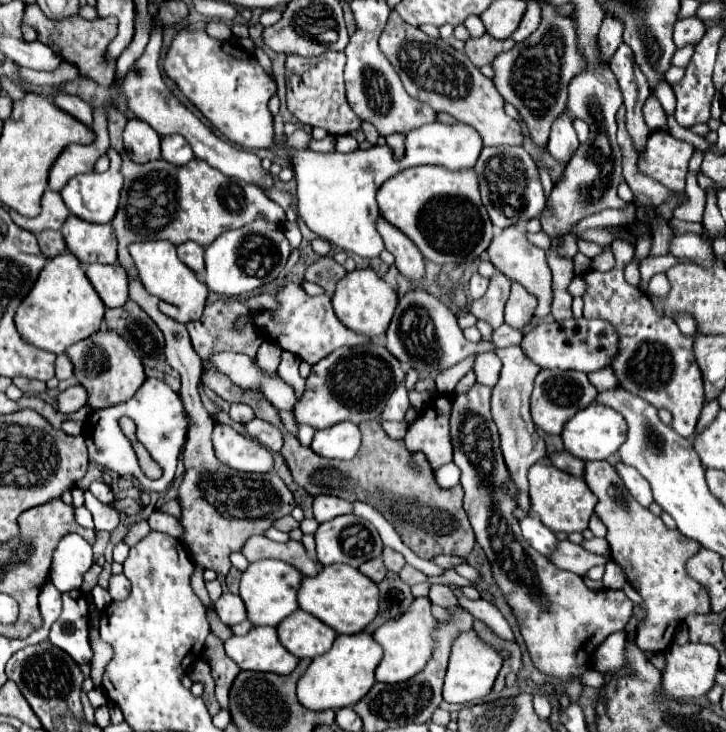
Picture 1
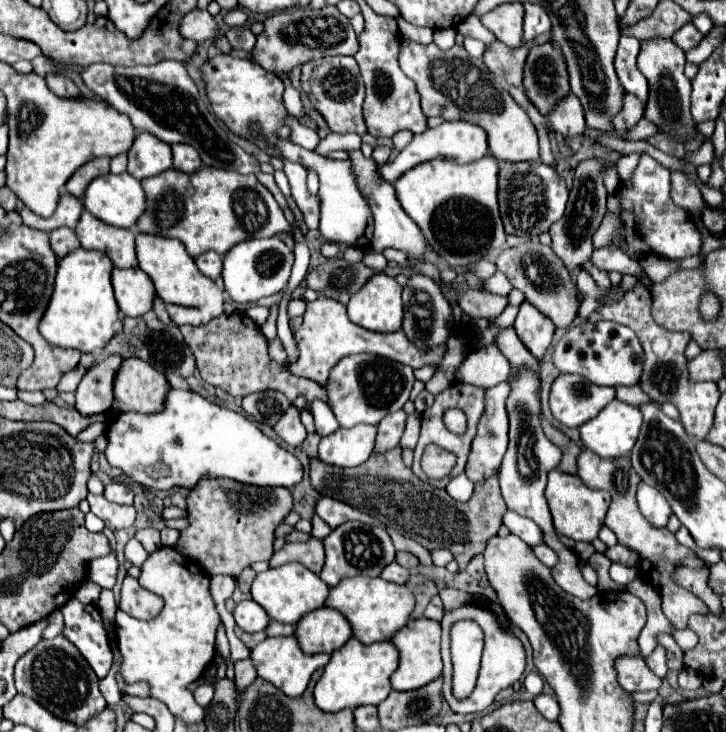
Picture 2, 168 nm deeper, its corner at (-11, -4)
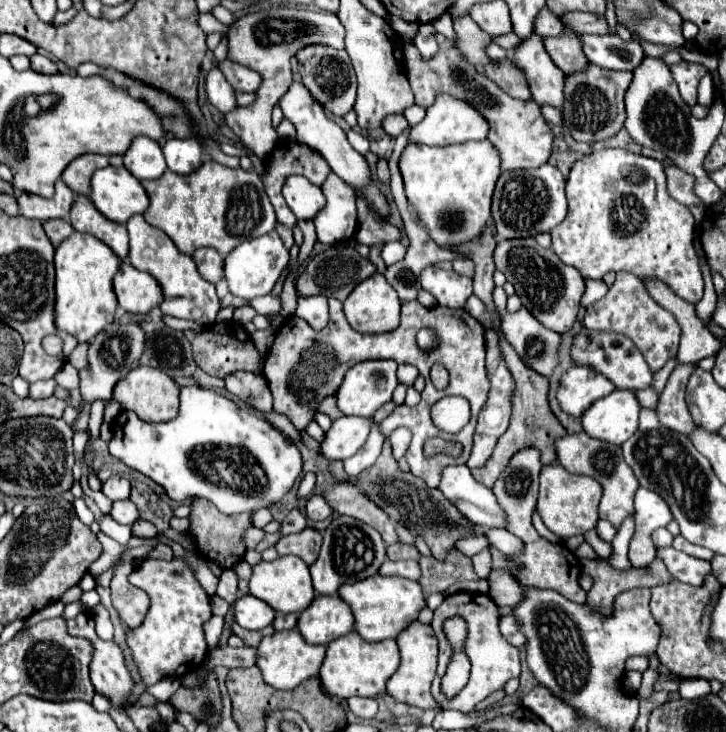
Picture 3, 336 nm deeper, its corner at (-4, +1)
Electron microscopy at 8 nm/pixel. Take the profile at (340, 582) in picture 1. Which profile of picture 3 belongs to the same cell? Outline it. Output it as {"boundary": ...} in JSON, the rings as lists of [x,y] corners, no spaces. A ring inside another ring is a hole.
{"boundary":[[[369,576],[363,582],[345,584],[339,590],[339,596],[349,604],[355,616],[355,630],[367,640],[367,642],[381,642],[387,638],[397,638],[405,626],[409,626],[413,620],[417,620],[419,612],[427,606],[425,596],[421,592],[421,584],[399,578],[399,576]]]}

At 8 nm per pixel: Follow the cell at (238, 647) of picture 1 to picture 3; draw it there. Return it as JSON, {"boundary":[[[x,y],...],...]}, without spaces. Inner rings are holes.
{"boundary":[[[297,628],[287,632],[275,632],[273,636],[267,636],[261,640],[257,648],[257,666],[263,672],[263,680],[277,688],[277,690],[293,690],[303,680],[319,676],[319,668],[325,658],[325,646],[321,644],[307,644]]]}

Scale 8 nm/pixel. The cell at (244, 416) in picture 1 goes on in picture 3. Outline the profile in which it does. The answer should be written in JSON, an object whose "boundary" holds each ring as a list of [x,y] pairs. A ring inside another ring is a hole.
{"boundary":[[[233,372],[225,376],[223,382],[227,392],[237,396],[245,404],[251,404],[255,410],[269,412],[273,408],[273,398],[263,376],[257,376],[253,372]]]}

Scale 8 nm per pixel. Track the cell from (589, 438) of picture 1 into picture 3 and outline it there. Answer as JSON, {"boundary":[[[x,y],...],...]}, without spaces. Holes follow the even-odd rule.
{"boundary":[[[613,390],[583,414],[583,430],[597,440],[623,444],[639,426],[639,402],[633,390]]]}

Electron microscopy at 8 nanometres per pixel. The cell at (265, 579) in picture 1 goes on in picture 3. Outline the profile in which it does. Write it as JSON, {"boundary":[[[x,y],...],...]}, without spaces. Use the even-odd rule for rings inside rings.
{"boundary":[[[279,556],[273,562],[263,562],[261,560],[257,566],[253,566],[253,576],[249,580],[249,590],[255,598],[267,602],[275,612],[281,612],[281,614],[291,614],[291,612],[299,614],[315,598],[309,566],[297,556]]]}

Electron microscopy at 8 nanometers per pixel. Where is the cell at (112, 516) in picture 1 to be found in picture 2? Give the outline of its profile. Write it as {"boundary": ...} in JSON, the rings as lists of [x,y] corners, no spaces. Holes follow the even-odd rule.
{"boundary":[[[88,495],[86,497],[90,503],[90,511],[94,515],[98,515],[108,529],[118,531],[118,529],[128,529],[132,527],[134,519],[136,519],[136,511],[134,507],[122,507],[122,505],[114,505],[110,503],[104,495]]]}

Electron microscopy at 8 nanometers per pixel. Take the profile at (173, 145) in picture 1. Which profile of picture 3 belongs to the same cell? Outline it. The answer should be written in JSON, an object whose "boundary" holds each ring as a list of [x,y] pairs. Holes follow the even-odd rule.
{"boundary":[[[169,138],[163,144],[167,168],[177,174],[189,174],[203,164],[203,148],[193,138]]]}

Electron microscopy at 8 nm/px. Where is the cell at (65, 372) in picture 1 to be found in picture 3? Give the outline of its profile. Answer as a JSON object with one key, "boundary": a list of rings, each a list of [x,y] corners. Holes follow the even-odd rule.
{"boundary":[[[87,342],[77,344],[77,348],[69,354],[67,362],[69,362],[69,364],[73,364],[77,370],[85,368],[85,366],[87,366],[87,350],[89,350],[89,344],[87,344]]]}

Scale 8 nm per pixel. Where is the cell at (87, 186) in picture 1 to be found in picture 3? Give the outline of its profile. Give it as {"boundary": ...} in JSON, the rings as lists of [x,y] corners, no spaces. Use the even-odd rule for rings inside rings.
{"boundary":[[[123,166],[95,170],[91,180],[91,200],[105,218],[121,224],[133,214],[143,214],[149,208],[149,198],[141,182]]]}

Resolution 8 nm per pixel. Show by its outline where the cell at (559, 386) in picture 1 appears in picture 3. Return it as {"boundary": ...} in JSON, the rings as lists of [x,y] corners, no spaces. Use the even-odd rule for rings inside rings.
{"boundary":[[[573,366],[561,378],[557,400],[567,414],[579,416],[589,408],[589,404],[611,394],[613,390],[613,382],[609,382],[603,374],[597,374],[589,366]]]}

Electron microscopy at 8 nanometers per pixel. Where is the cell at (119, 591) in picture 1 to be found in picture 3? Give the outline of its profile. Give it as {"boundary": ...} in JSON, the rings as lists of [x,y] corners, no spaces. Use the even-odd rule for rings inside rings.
{"boundary":[[[135,560],[121,562],[115,568],[113,578],[111,578],[113,606],[129,628],[141,626],[141,622],[147,614],[147,608],[149,608],[149,596],[143,594],[143,590],[131,586],[127,580],[127,576],[133,572],[133,568],[135,568]]]}

